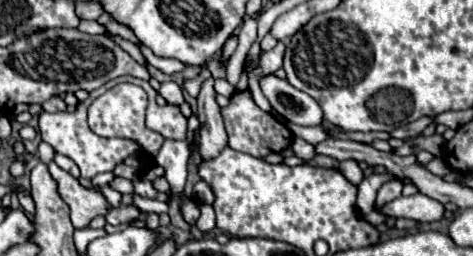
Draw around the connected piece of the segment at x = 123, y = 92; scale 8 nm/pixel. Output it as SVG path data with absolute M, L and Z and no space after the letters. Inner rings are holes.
M118 83L116 87L108 89L104 95L92 101L90 105L90 129L100 137L124 137L142 143L142 151L148 157L154 157L162 147L160 135L146 129L144 125L144 111L146 111L146 93L142 87L130 83Z

